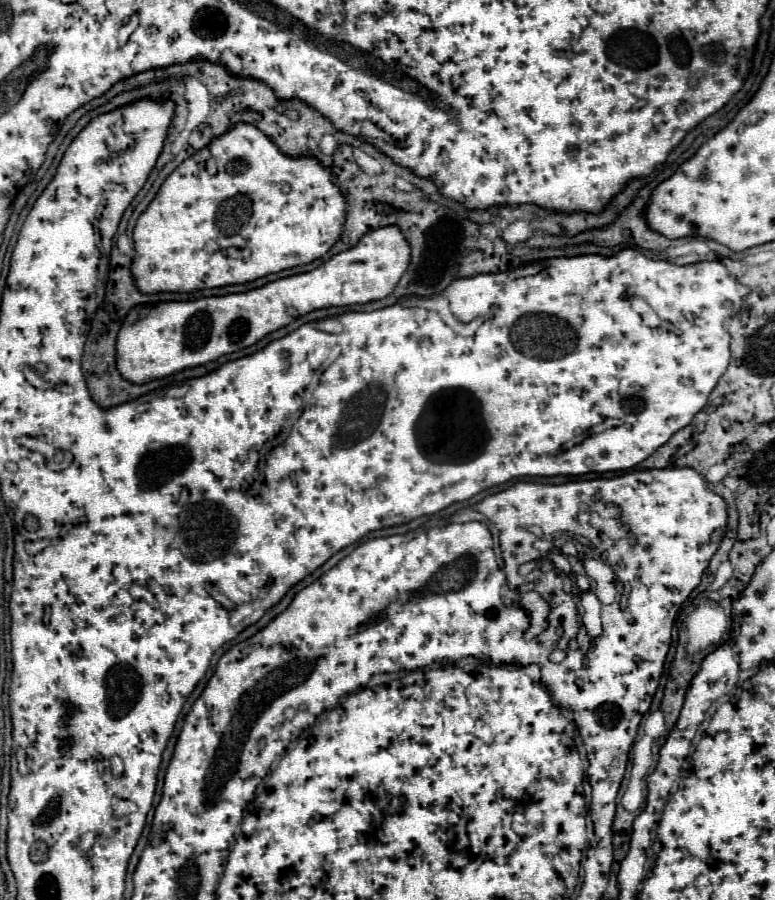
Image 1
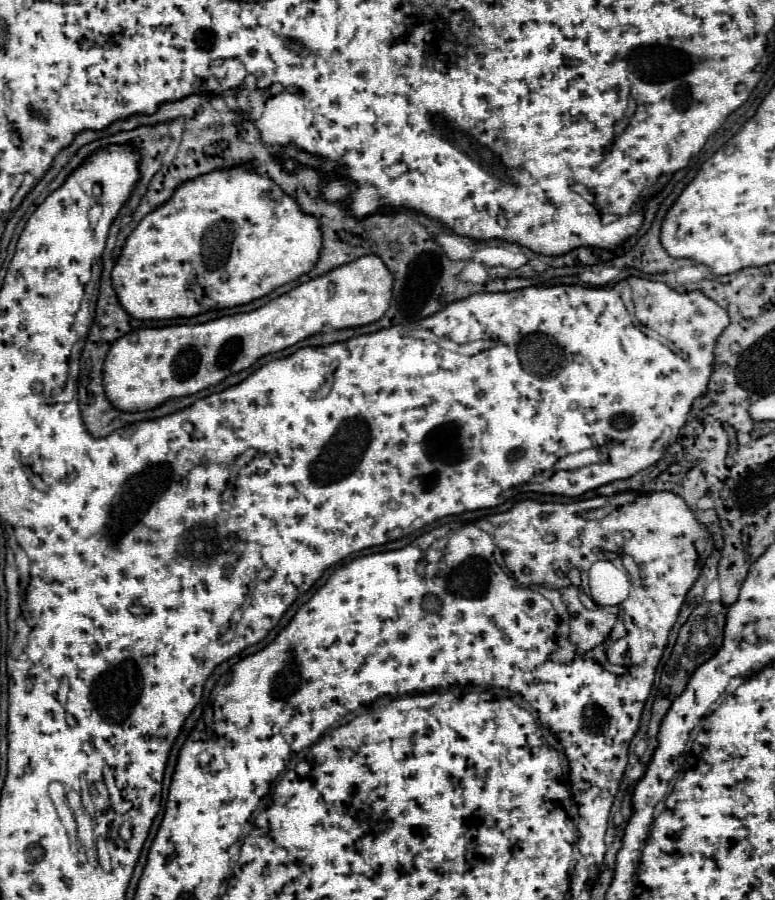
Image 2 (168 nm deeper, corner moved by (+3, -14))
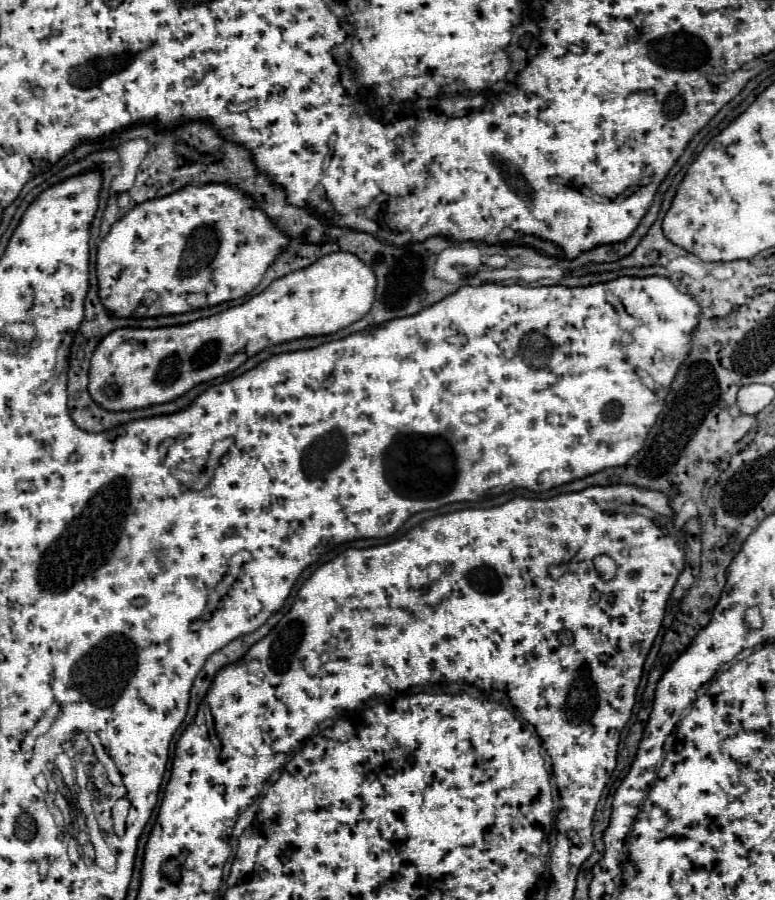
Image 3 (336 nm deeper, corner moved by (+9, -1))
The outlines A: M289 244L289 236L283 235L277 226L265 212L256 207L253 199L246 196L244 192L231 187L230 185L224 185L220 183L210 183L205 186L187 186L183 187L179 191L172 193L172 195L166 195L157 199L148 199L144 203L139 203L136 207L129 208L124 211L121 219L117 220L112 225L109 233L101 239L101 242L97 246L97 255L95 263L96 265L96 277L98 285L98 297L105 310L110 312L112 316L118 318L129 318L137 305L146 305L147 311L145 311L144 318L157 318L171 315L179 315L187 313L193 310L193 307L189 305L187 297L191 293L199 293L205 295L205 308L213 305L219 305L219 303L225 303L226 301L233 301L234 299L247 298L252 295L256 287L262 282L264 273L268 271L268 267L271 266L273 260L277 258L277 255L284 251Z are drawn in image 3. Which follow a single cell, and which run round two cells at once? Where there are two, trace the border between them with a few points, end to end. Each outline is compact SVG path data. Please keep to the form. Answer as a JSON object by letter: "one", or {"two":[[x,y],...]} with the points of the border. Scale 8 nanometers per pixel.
{"A":"one"}

